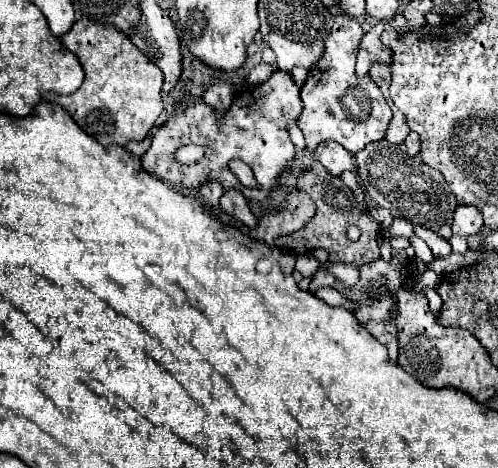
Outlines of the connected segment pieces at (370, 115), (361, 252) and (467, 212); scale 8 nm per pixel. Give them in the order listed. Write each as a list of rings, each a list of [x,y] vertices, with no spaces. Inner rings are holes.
[[[334,16],[332,30],[324,40],[324,54],[310,70],[302,86],[302,114],[298,116],[298,126],[304,132],[308,152],[322,142],[334,140],[342,144],[348,152],[356,154],[366,144],[378,142],[386,136],[388,124],[392,120],[392,110],[386,104],[380,88],[370,76],[358,78],[354,70],[360,40],[364,36],[362,26],[350,16]]]
[[[312,162],[310,170],[302,172],[296,186],[298,186],[298,190],[310,194],[310,198],[316,204],[316,216],[302,230],[298,230],[290,236],[284,236],[282,242],[276,242],[276,246],[294,250],[294,254],[308,254],[310,250],[324,248],[330,254],[330,262],[346,262],[346,264],[356,264],[356,266],[362,266],[362,264],[368,264],[368,262],[374,262],[380,258],[380,250],[376,244],[380,226],[368,212],[360,210],[354,194],[340,178],[332,176],[320,162]],[[350,224],[356,224],[362,230],[362,236],[358,242],[350,242],[346,238],[346,230]]]
[[[458,206],[454,212],[452,230],[456,236],[468,238],[470,234],[478,234],[482,230],[482,214],[474,206]]]

